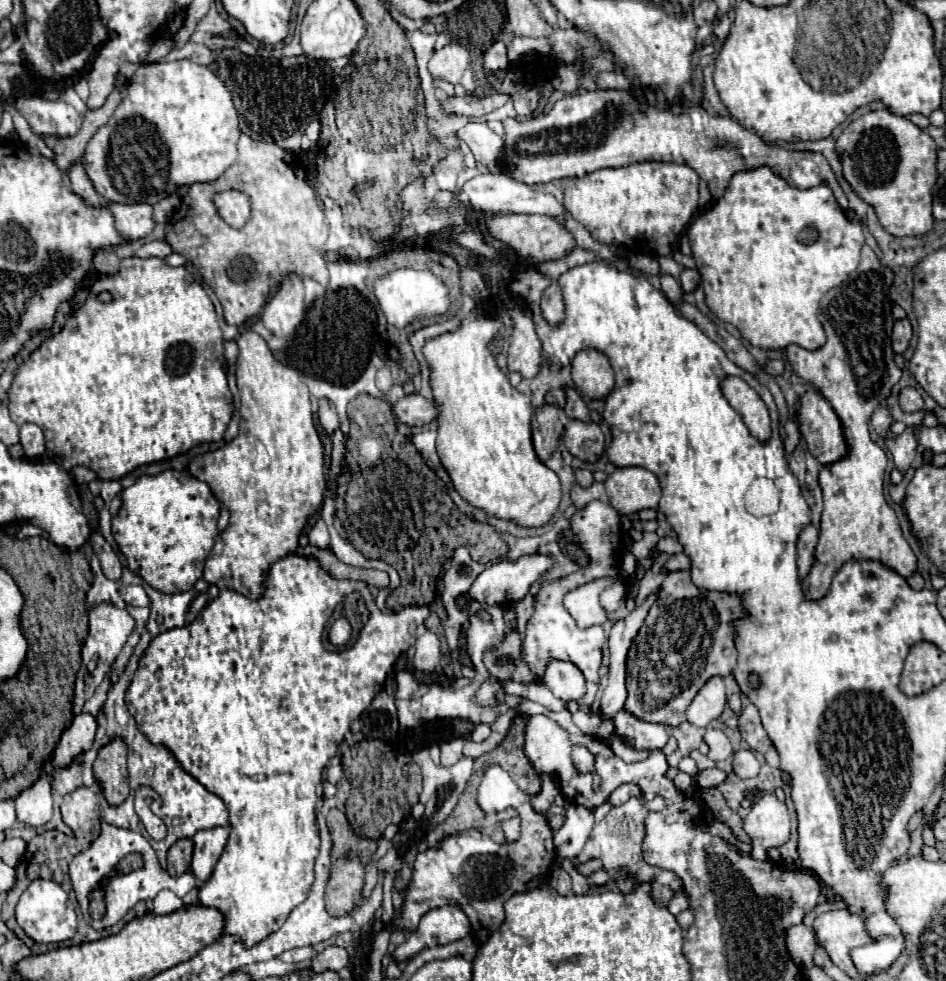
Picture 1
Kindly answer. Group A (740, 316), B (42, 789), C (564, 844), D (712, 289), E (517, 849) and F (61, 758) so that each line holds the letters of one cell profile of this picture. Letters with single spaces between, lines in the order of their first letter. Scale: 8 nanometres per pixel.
A D
B
C
E
F

